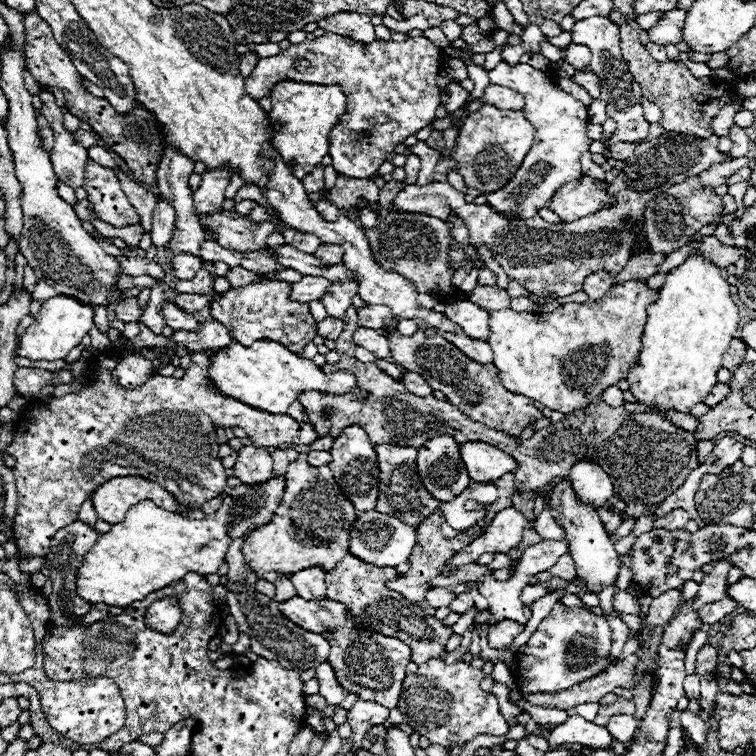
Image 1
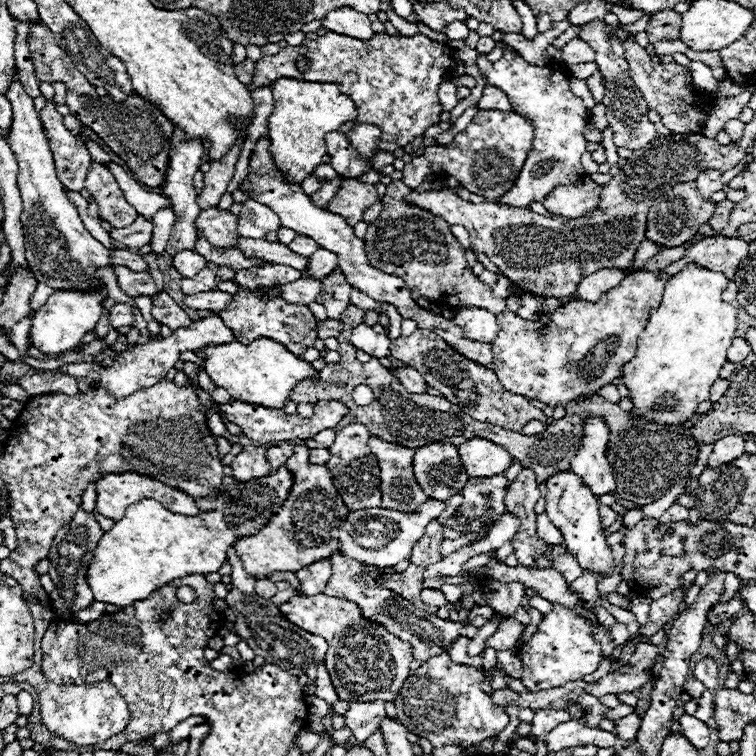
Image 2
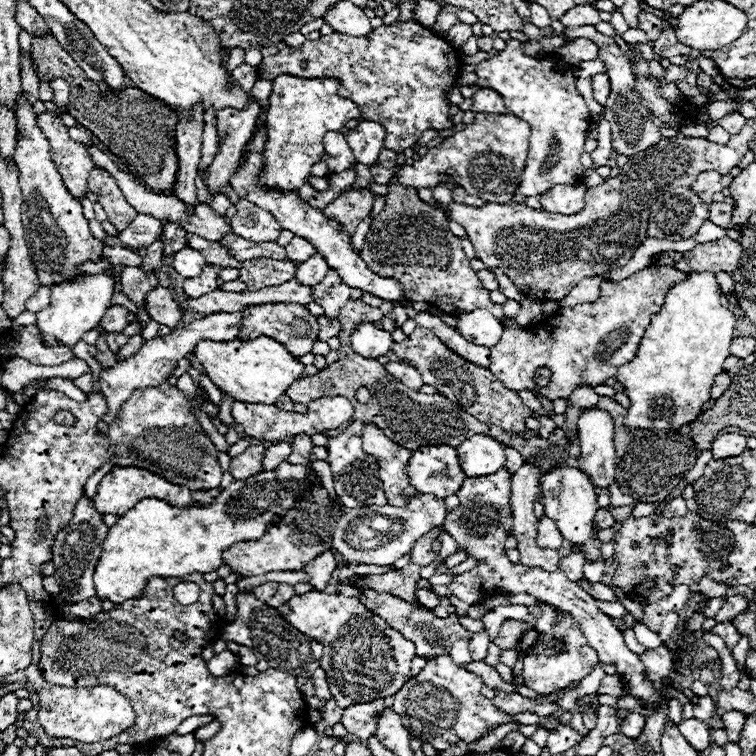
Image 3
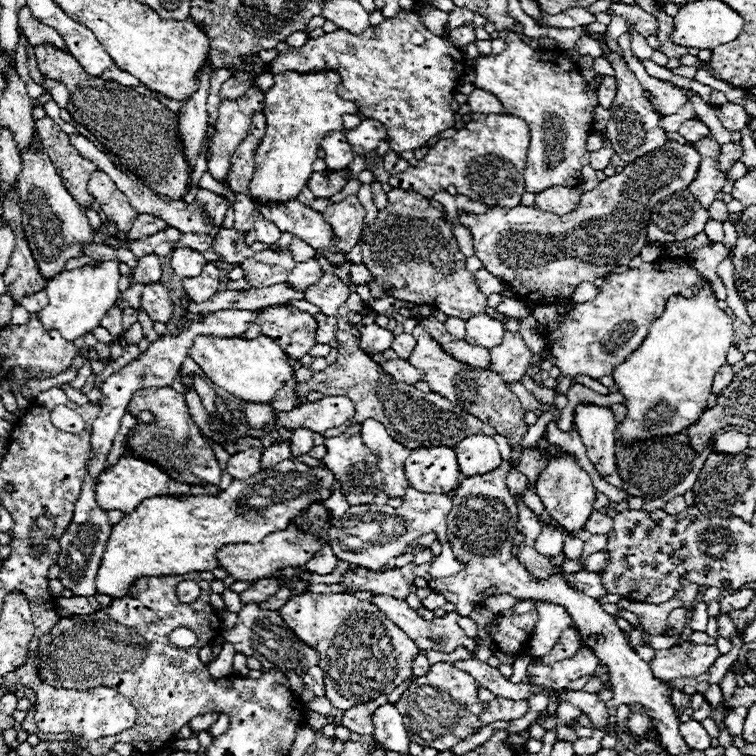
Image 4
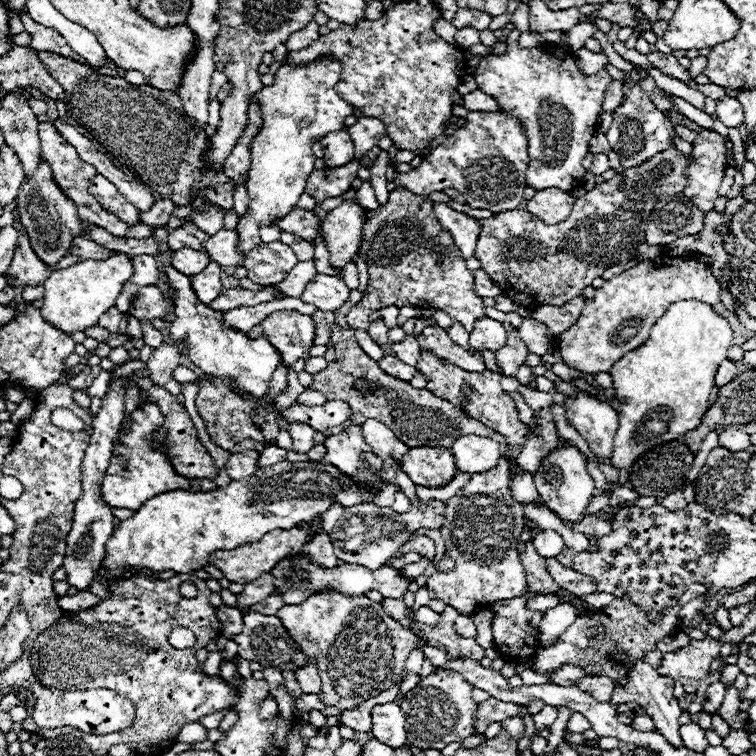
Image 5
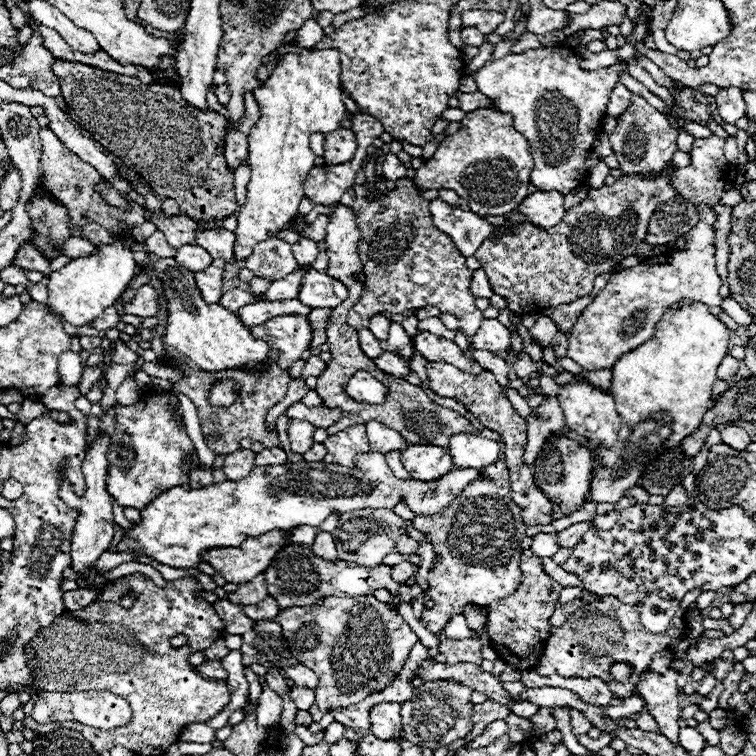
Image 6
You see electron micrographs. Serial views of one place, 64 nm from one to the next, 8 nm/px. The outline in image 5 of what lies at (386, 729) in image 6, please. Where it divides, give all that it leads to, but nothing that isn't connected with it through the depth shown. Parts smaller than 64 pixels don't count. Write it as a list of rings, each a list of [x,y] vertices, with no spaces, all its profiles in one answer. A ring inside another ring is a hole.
[[[396,702],[378,704],[372,710],[372,734],[374,738],[392,744],[398,748],[406,744],[406,730],[404,730],[404,714]]]

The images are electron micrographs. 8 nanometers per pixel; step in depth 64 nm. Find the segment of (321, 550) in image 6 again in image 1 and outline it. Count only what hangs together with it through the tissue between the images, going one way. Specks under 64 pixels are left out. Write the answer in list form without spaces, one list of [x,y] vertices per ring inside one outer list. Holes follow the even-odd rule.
[[[320,566],[306,568],[302,572],[292,574],[292,582],[294,582],[296,594],[302,596],[302,598],[308,598],[308,600],[324,596],[324,592],[326,592],[326,582],[324,582],[326,574],[328,572],[322,570]]]

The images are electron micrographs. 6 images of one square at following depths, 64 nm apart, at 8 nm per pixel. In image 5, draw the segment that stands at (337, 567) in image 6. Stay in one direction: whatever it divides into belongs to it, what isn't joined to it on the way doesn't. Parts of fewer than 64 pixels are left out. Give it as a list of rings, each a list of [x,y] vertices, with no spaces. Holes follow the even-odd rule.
[[[296,554],[296,556],[288,556],[288,558],[280,560],[270,570],[270,576],[274,578],[276,594],[282,596],[284,604],[302,604],[304,600],[308,600],[312,594],[320,592],[322,588],[330,588],[344,596],[362,596],[362,594],[368,594],[370,590],[378,590],[386,598],[402,598],[402,594],[406,592],[406,588],[410,584],[410,578],[402,578],[398,574],[398,570],[392,566],[382,566],[378,570],[368,570],[368,568],[354,566],[354,564],[324,568],[320,564],[312,564],[306,554]]]

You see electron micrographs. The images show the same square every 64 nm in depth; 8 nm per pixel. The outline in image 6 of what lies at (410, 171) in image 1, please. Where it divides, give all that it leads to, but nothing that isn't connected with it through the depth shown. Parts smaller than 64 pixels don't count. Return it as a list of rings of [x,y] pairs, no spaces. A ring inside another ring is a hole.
[[[492,108],[468,112],[460,124],[460,130],[446,136],[436,154],[416,170],[414,184],[420,190],[450,188],[480,216],[504,216],[512,212],[528,196],[530,172],[534,168],[526,138],[514,128],[510,114]]]

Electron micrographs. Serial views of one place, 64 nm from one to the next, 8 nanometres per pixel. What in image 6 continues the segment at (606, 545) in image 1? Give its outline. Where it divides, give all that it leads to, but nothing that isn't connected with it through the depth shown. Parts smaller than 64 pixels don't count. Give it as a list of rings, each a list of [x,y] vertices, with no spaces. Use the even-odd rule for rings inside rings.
[[[552,434],[540,456],[534,462],[534,480],[538,488],[552,500],[556,502],[562,512],[568,516],[572,514],[586,498],[588,488],[590,488],[590,470],[592,470],[592,456],[586,446],[582,446],[576,440],[570,440],[568,436],[562,434]]]

